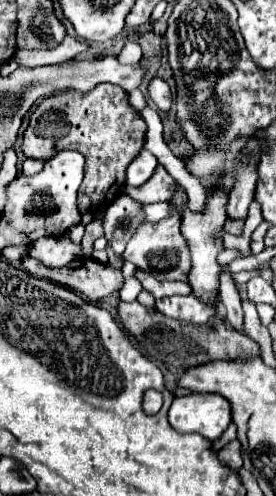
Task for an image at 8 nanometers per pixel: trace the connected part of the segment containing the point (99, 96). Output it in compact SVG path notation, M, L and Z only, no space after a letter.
M100 84L86 94L60 92L42 100L38 108L32 112L30 124L24 130L22 152L26 158L34 158L34 160L48 160L60 150L80 152L86 158L86 172L84 172L84 182L78 190L78 210L86 214L86 212L98 212L100 208L108 206L114 198L118 198L124 192L126 168L134 160L134 156L138 156L138 152L142 150L144 134L146 134L146 124L140 118L140 114L128 104L126 92L114 84Z

